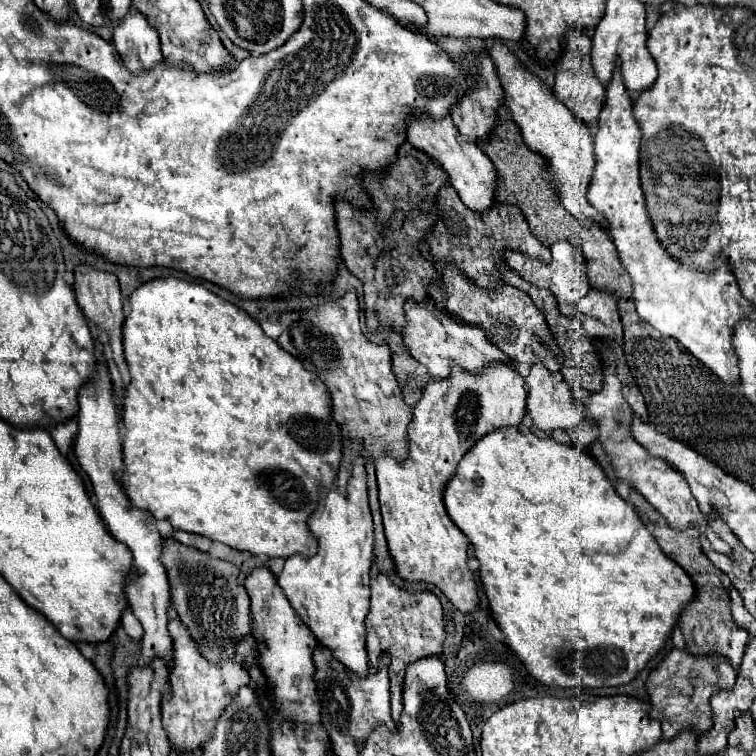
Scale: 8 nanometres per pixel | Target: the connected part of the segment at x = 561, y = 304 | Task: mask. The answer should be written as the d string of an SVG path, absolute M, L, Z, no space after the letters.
M556 242L552 244L552 260L550 262L544 262L544 260L536 260L532 256L524 256L522 252L506 252L506 262L528 282L536 284L538 288L546 288L550 290L556 300L558 300L558 308L564 316L570 316L570 318L576 318L580 314L580 310L576 308L576 304L580 302L582 296L588 294L588 280L586 280L586 264L584 264L584 258L582 254L570 244L570 242Z

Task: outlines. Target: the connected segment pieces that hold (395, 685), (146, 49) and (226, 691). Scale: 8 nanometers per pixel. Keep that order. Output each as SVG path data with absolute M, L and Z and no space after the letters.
M378 572L370 580L370 612L366 626L378 636L382 650L392 658L390 662L390 694L392 694L392 718L398 722L402 712L402 680L404 668L408 662L414 662L424 656L440 656L444 642L444 624L442 624L442 604L436 594L406 592L398 588L386 574Z
M130 10L114 28L112 44L130 72L146 72L162 60L158 32L138 10Z
M178 616L170 618L168 632L174 644L174 658L168 678L168 692L162 702L162 724L170 744L174 744L178 750L194 752L208 738L208 732L212 732L212 722L232 702L234 694L238 692L236 688L248 684L250 676L248 670L242 664L236 664L232 658L220 660L216 664L206 660L200 654L200 648L196 648L196 642L188 636L188 628L184 628L184 622L180 622Z

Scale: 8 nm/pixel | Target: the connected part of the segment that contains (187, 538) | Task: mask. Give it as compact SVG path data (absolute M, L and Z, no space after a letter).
M174 530L168 538L184 544L184 546L192 546L192 548L198 548L200 552L208 552L208 548L212 546L212 542L204 536L198 536L198 534L190 534L190 532L182 532L182 530Z

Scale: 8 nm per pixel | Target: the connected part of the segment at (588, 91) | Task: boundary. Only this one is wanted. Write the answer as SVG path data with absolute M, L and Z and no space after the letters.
M570 28L566 32L566 46L562 52L562 58L556 64L556 84L554 84L554 96L564 100L568 110L578 120L588 120L590 128L596 128L596 120L604 102L604 84L596 78L592 62L590 62L590 36L580 28Z

